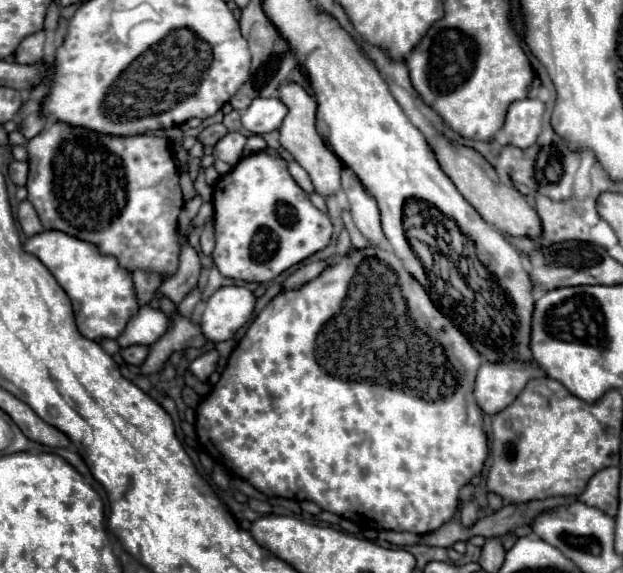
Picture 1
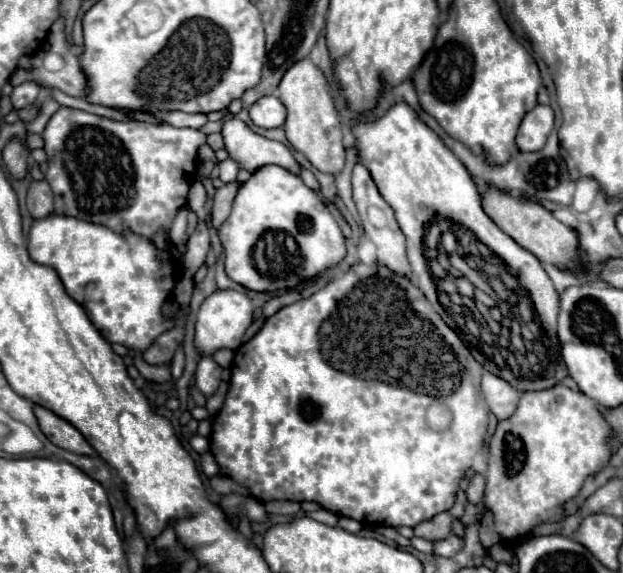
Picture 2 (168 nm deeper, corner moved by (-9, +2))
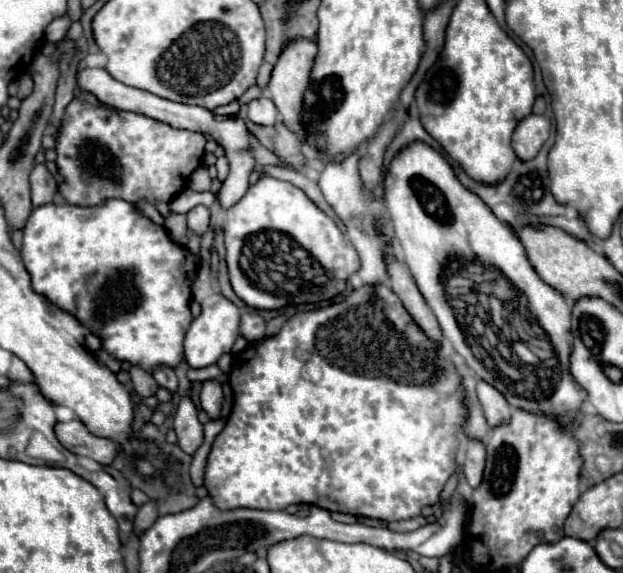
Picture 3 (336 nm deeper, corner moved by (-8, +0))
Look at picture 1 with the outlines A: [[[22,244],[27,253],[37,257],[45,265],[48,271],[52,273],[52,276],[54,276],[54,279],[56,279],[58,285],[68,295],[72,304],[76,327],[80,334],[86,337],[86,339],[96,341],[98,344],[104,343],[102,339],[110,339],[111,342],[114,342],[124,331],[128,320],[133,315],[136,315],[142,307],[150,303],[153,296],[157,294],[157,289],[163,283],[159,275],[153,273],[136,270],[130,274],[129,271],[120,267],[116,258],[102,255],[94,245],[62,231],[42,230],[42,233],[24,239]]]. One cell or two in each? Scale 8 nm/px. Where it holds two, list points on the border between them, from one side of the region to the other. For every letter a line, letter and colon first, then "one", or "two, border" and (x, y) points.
A: two, border (131, 274), (134, 296), (141, 307)

